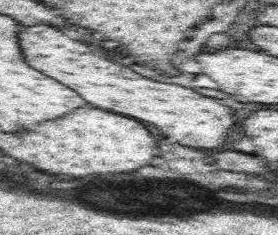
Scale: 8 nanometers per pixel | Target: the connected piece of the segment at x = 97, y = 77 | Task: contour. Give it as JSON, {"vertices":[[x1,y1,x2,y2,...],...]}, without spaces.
{"vertices":[[38,23,33,27,19,29,18,42,21,43,20,48,29,67,77,91,93,107,119,115,129,115,143,123,155,125,171,139,170,143,195,149,219,147,233,125,233,111,225,105,219,105,217,99,203,97,179,85,167,85,157,81,153,83,139,73,133,73,129,67,97,57,89,51,87,45,69,39,61,31,47,27,47,24]]}

